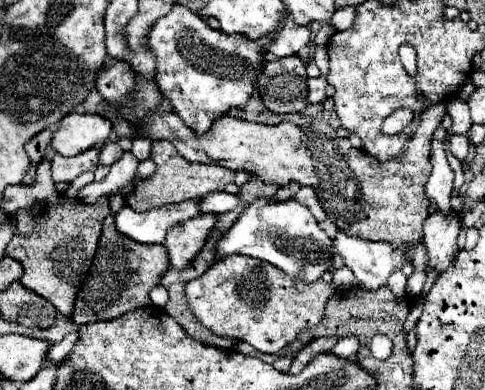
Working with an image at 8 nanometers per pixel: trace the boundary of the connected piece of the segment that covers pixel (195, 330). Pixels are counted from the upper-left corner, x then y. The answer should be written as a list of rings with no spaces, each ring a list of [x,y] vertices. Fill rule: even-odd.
[[[173,283],[167,287],[169,291],[169,301],[165,305],[165,311],[197,341],[219,347],[219,349],[233,349],[237,345],[237,341],[231,341],[229,337],[223,339],[215,333],[211,333],[189,309],[187,305],[187,295],[185,295],[185,285],[183,283]]]

